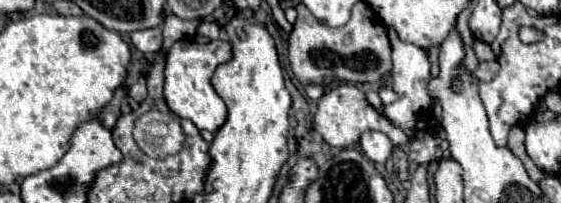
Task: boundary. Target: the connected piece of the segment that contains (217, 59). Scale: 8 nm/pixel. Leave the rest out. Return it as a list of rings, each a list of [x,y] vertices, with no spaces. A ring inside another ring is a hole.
[[[184,38],[178,40],[166,58],[166,70],[164,70],[164,98],[168,108],[180,116],[180,118],[188,118],[194,122],[194,126],[198,130],[210,130],[216,132],[224,122],[226,122],[226,104],[224,100],[214,92],[210,78],[214,74],[214,70],[220,64],[230,62],[232,58],[232,46],[226,40],[214,40],[208,44],[198,44],[196,40]]]

